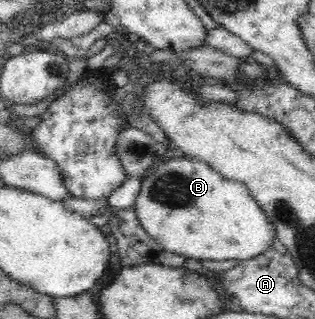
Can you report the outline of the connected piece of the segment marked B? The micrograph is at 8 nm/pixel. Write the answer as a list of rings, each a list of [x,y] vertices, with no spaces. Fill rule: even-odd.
[[[172,158],[142,179],[135,209],[153,239],[167,251],[195,259],[248,262],[273,250],[277,228],[245,184],[221,179],[217,171],[189,158]]]

